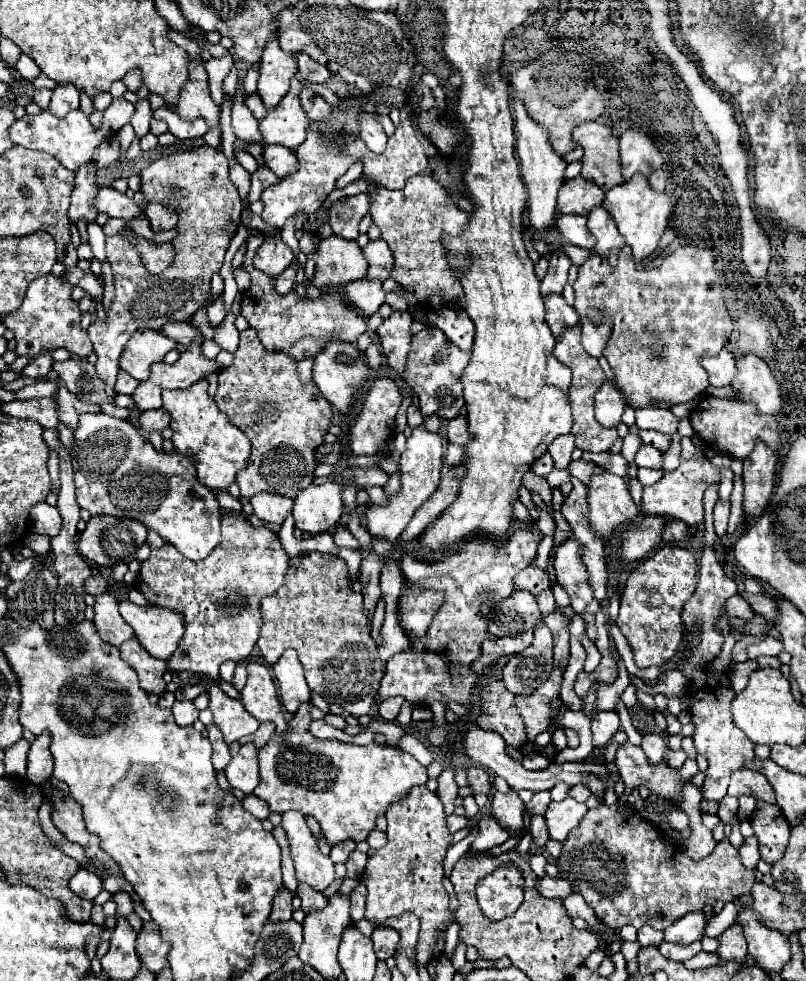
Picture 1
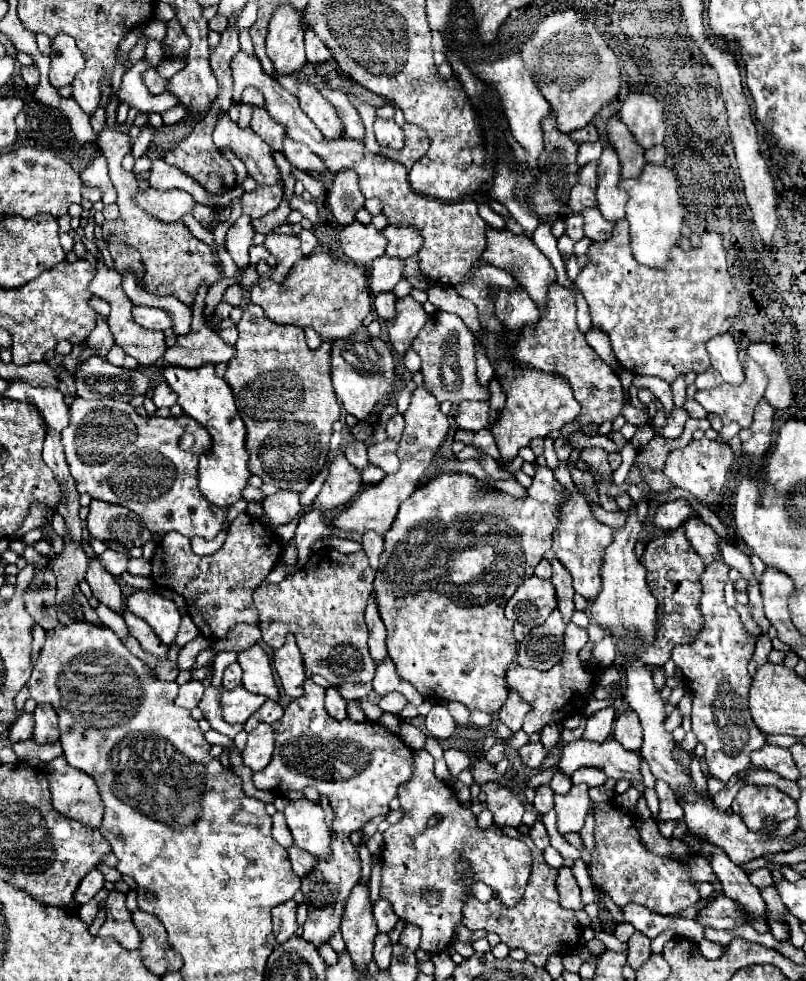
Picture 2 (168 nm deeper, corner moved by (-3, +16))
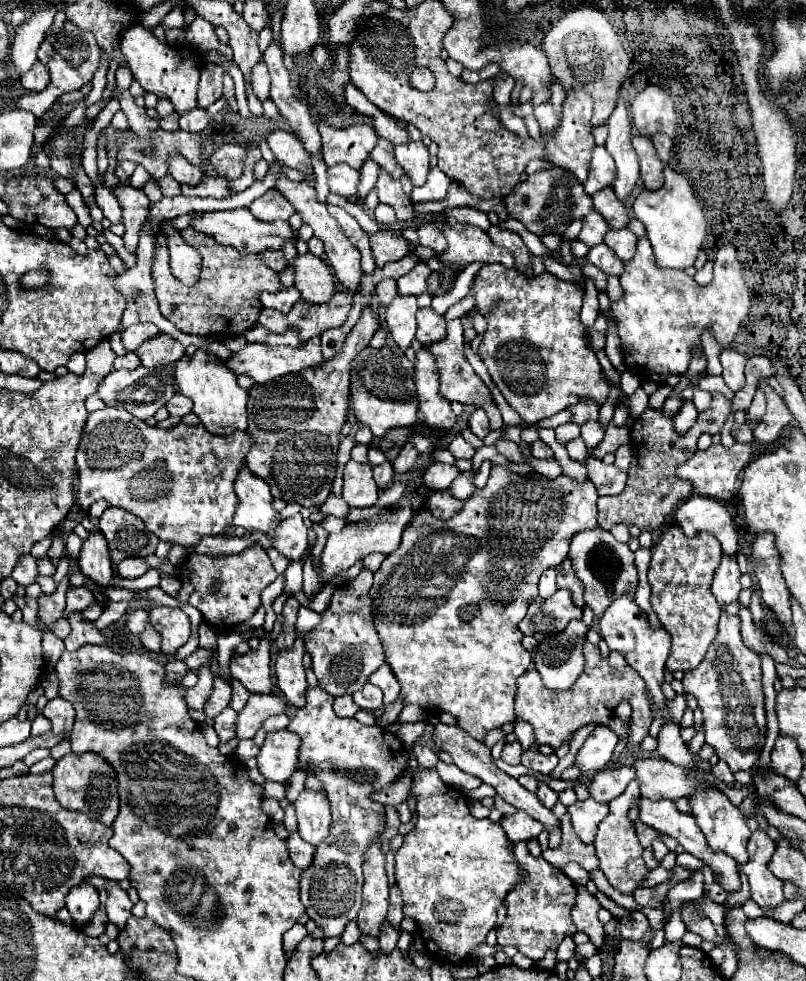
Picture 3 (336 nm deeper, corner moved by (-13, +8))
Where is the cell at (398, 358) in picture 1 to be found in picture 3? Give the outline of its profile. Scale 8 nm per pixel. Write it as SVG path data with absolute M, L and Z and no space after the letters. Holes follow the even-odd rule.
M432 308L418 310L418 332L420 342L440 342L446 338L446 318L436 314Z

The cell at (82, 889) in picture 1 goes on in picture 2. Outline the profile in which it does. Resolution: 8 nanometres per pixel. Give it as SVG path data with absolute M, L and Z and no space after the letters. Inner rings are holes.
M94 868L92 872L88 872L84 878L82 878L82 882L80 882L80 886L78 886L78 890L76 890L76 902L78 904L86 904L90 898L94 898L96 894L98 894L98 890L102 890L104 888L104 876L102 876L102 872L98 870L98 868Z

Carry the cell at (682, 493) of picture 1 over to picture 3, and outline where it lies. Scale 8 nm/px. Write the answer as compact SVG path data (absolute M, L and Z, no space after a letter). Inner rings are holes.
M736 442L730 448L726 448L722 444L712 444L708 450L696 450L694 456L676 470L676 474L678 474L678 478L690 480L694 484L696 494L710 496L710 498L726 502L736 494L736 488L738 488L736 482L740 480L742 470L748 466L750 456L752 456L750 444L738 444Z

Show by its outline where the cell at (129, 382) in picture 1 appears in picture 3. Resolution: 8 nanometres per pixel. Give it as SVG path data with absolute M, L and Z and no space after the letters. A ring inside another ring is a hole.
M130 352L130 354L126 354L126 356L120 356L120 358L114 360L114 368L116 368L116 370L118 370L118 368L134 370L134 368L138 368L138 364L140 364L140 358L138 358L134 352Z

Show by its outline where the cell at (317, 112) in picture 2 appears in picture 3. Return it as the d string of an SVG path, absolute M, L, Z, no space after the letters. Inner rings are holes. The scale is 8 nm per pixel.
M320 122L318 130L322 134L324 162L328 166L344 162L350 168L360 170L378 142L374 128L368 124L354 124L342 130L342 128L330 128L326 122Z

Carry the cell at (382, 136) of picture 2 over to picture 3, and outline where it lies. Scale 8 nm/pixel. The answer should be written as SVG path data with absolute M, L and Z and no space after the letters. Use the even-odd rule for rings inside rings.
M408 142L396 146L396 160L404 168L406 176L412 180L412 186L422 186L430 170L430 154L422 142Z

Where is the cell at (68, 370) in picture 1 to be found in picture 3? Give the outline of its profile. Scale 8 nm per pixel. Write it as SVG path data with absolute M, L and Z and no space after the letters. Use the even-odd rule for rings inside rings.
M174 364L160 366L160 368L146 368L138 366L136 370L112 370L100 384L98 396L114 408L124 408L132 416L140 420L148 420L156 414L158 408L166 406L166 402L176 394L176 382L174 382Z

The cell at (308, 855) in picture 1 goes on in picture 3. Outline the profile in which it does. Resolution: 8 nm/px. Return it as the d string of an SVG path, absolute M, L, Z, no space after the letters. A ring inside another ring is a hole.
M304 788L294 802L296 816L298 816L298 832L300 836L310 842L312 846L318 846L330 830L330 804L322 790L308 790Z

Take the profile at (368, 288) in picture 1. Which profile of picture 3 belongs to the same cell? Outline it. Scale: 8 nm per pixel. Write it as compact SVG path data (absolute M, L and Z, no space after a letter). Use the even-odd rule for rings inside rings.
M416 264L406 276L398 278L398 292L402 296L408 294L424 294L428 292L428 276L432 274L432 270L428 268L428 264Z

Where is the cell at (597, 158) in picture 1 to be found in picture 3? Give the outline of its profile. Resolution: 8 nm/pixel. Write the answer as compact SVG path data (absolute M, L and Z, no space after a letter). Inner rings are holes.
M634 136L632 146L640 156L640 174L648 190L658 190L664 184L664 162L658 158L656 148L644 136Z

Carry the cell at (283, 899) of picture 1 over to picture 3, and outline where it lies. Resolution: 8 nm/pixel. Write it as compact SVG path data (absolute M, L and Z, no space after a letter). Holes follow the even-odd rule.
M296 924L294 928L290 928L286 934L284 934L284 954L286 954L286 958L290 958L292 956L292 952L296 950L296 946L300 944L300 940L306 936L308 932L306 932L306 928L302 926L302 924Z

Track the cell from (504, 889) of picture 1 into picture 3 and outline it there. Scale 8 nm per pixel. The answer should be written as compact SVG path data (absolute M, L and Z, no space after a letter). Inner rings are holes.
M434 768L412 774L412 792L418 804L418 822L396 852L396 884L404 898L404 914L420 926L430 956L446 964L460 964L466 958L474 958L474 950L486 942L486 934L496 924L496 910L518 882L520 870L502 826L488 818L474 818L468 808L468 798L456 788L446 786Z

